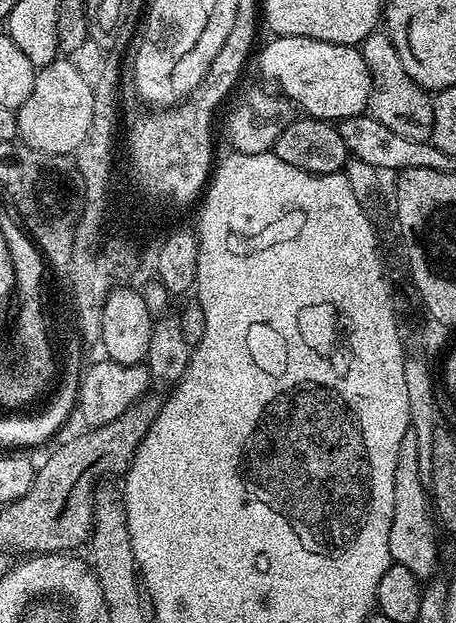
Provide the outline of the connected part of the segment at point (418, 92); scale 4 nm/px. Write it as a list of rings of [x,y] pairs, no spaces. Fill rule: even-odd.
[[[372,33],[360,45],[363,60],[371,71],[371,94],[368,99],[367,111],[384,126],[396,134],[411,140],[428,140],[433,128],[433,108],[431,95],[420,88],[406,74],[402,60],[398,57],[397,48],[387,33]]]

